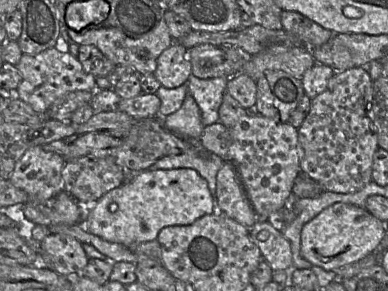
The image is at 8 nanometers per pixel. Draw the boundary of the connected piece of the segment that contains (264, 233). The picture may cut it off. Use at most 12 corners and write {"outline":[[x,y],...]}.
{"outline":[[268,221],[249,235],[273,271],[292,265],[290,242]]}

